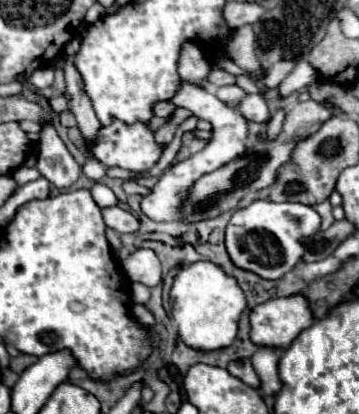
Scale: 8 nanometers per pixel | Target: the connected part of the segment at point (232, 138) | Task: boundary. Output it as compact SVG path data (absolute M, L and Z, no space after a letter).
M188 81L182 83L180 91L170 101L176 107L180 105L178 101L182 101L182 107L190 109L196 117L200 117L204 121L210 121L212 123L212 137L200 153L188 157L186 161L180 161L180 163L172 165L152 187L152 193L142 199L142 211L154 221L172 221L172 195L188 195L192 185L204 173L212 173L212 171L220 169L220 165L226 165L228 161L234 161L236 157L242 157L248 151L248 121L244 119L244 115L238 109L230 109L218 97L210 95L206 89L202 89L198 85L192 85Z

